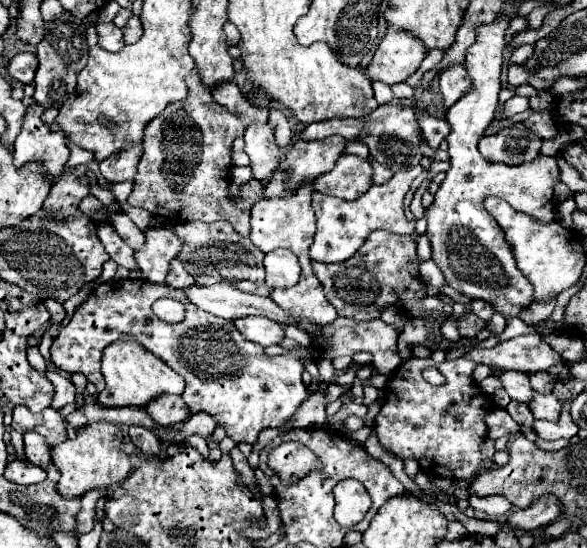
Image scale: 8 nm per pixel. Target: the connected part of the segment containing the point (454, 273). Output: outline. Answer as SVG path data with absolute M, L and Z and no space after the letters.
M506 18L480 26L478 40L474 46L470 46L466 54L464 68L472 78L474 88L446 112L446 120L452 128L450 136L446 138L452 166L438 192L434 194L432 206L426 208L426 236L432 244L432 260L442 270L448 286L452 286L464 296L480 296L482 300L488 300L496 308L496 312L504 314L504 318L518 316L532 302L532 288L522 276L522 272L516 268L512 246L506 242L498 222L494 222L494 218L486 212L484 200L488 196L504 198L514 210L530 214L544 224L550 224L554 220L552 196L556 184L560 182L560 170L556 158L552 156L540 154L532 162L504 166L486 162L476 148L478 134L484 134L498 106L506 28Z

